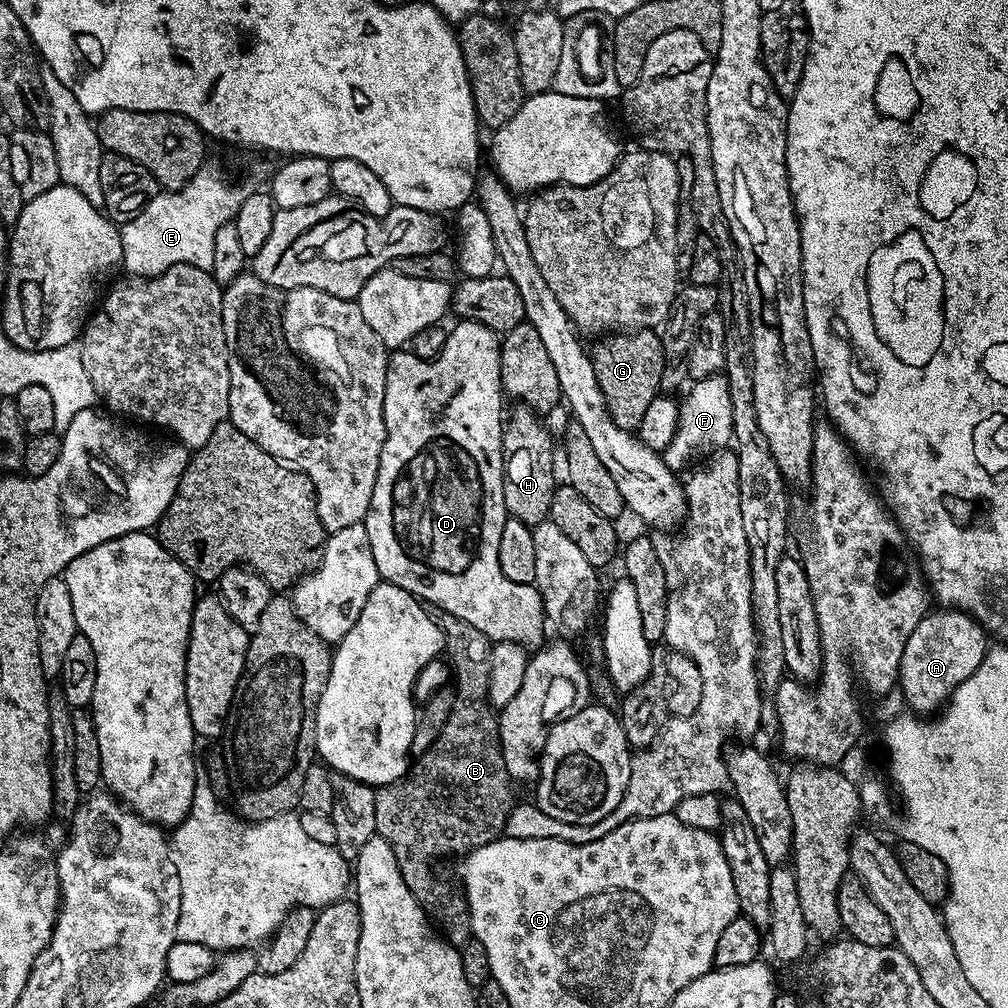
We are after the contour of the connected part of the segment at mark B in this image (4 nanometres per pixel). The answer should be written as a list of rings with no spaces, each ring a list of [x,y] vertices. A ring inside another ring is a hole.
[[[437,611],[434,619],[444,635],[444,652],[452,663],[452,676],[456,679],[454,710],[450,710],[450,718],[446,718],[446,726],[442,726],[442,734],[438,734],[434,746],[430,746],[430,750],[426,750],[421,756],[415,757],[406,775],[400,780],[381,784],[376,788],[374,822],[376,835],[390,842],[390,850],[394,850],[400,873],[410,894],[414,894],[414,898],[440,935],[449,944],[462,946],[467,940],[473,939],[468,899],[463,891],[456,889],[455,892],[446,881],[439,880],[432,869],[432,863],[443,856],[452,856],[455,852],[470,853],[478,846],[486,846],[501,839],[505,835],[504,827],[518,797],[512,789],[514,781],[506,770],[502,754],[500,717],[497,709],[488,701],[493,641],[489,640],[486,634],[482,634],[478,626],[470,626],[470,622],[462,622],[462,618],[454,618],[454,614],[449,612]]]

